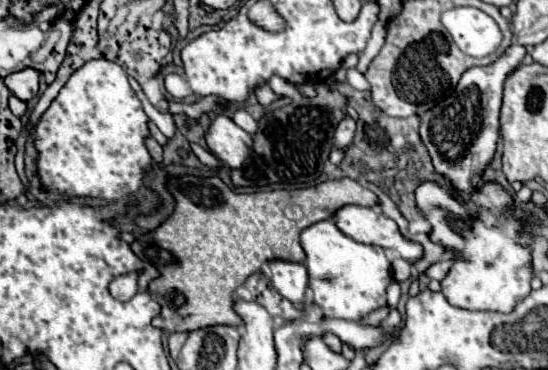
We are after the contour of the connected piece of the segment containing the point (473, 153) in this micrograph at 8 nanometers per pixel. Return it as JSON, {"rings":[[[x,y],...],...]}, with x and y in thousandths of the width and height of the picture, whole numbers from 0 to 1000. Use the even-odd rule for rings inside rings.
{"rings":[[[934,119],[905,168],[869,178],[843,200],[828,254],[770,308],[766,368],[777,389],[796,465],[803,465],[839,524],[854,530],[876,497],[876,465],[894,443],[909,384],[909,314],[916,281],[916,238],[934,189],[942,189],[960,146],[960,130]]]}

